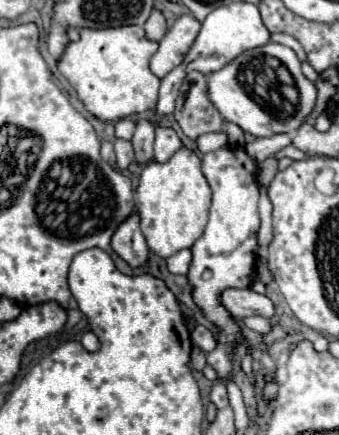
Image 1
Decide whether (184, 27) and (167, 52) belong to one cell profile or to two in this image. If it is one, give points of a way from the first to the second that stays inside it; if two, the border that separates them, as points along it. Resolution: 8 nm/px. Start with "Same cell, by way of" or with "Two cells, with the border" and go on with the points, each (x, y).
Same cell, by way of (172, 36)

